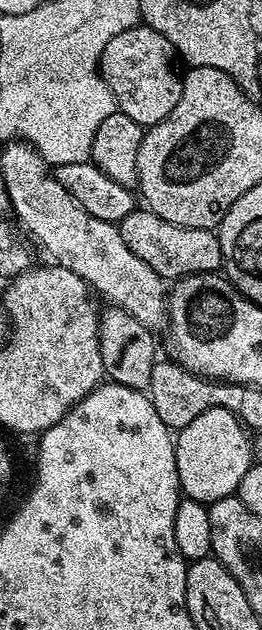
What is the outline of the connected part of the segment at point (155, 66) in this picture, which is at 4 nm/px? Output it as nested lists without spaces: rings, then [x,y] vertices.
[[[146,24],[129,28],[105,44],[99,58],[101,76],[115,97],[116,107],[139,126],[150,128],[165,120],[181,96],[183,84],[171,71],[171,58],[173,51],[169,40]]]

